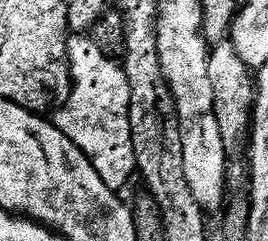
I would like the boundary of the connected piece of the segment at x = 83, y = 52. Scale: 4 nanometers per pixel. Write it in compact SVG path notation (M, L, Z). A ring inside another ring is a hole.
M78 33L68 38L68 64L74 86L55 112L56 128L82 149L90 165L98 169L98 177L106 181L111 191L123 192L123 187L138 171L131 140L130 85L124 68L117 60L108 59L90 37Z

